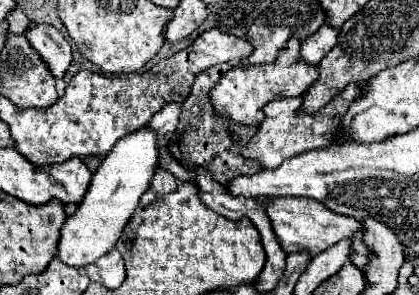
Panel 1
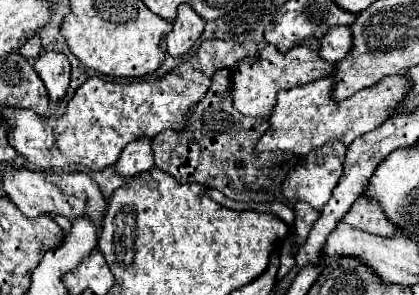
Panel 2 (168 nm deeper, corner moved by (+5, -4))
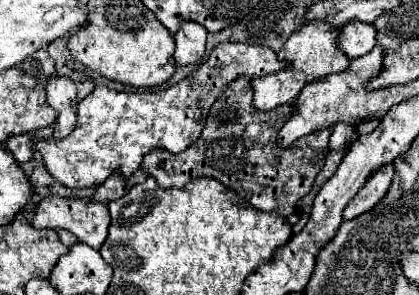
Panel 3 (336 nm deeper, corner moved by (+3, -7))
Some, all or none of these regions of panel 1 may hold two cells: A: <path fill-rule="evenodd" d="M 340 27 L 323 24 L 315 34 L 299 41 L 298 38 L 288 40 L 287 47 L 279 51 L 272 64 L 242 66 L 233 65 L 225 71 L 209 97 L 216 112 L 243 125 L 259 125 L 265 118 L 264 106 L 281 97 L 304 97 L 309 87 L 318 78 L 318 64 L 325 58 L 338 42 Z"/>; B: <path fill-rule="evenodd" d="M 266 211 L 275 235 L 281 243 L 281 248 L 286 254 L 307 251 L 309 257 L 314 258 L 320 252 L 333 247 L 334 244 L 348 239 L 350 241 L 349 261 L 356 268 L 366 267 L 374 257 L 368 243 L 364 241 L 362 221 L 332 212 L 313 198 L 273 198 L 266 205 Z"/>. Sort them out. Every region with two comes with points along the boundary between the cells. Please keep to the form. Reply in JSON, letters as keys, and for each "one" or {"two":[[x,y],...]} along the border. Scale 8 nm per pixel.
{"A":{"two":[[301,41],[300,56],[308,63],[317,65]]},"B":"one"}

